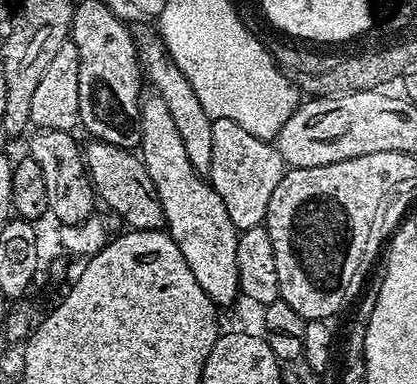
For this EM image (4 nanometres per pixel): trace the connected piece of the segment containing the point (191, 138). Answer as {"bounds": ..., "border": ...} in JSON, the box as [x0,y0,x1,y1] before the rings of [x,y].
{"bounds":[137,30,213,177],"border":[[[154,30],[138,32],[137,47],[139,43],[139,55],[137,51],[137,59],[141,64],[141,71],[153,86],[154,94],[160,95],[165,101],[165,106],[169,108],[169,114],[173,116],[173,125],[177,125],[177,133],[181,133],[181,145],[185,145],[185,153],[189,157],[189,165],[193,165],[193,169],[198,175],[207,177],[211,174],[211,166],[213,165],[213,129],[211,128],[211,116],[205,113],[205,109],[201,109],[201,101],[197,101],[197,93],[193,93],[193,89],[189,85],[189,81],[181,69],[177,69],[177,65],[173,61],[173,57],[167,51],[167,46],[163,38]]]}

